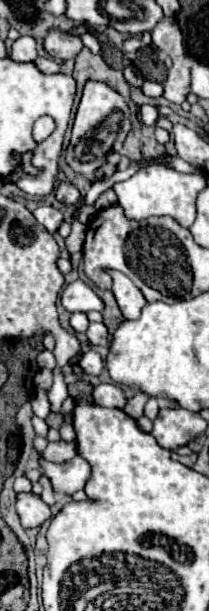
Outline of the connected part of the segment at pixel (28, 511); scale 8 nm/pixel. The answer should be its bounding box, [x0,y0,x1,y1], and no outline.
[16,492,50,528]

